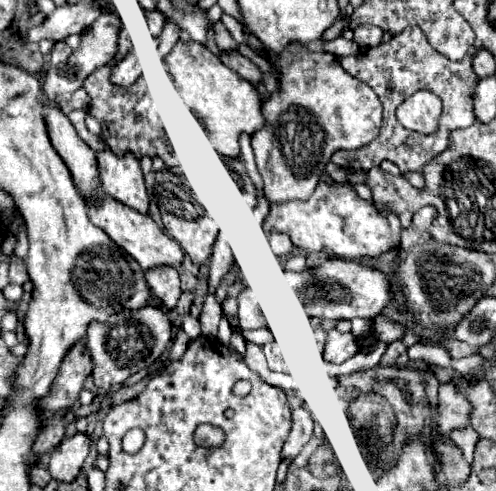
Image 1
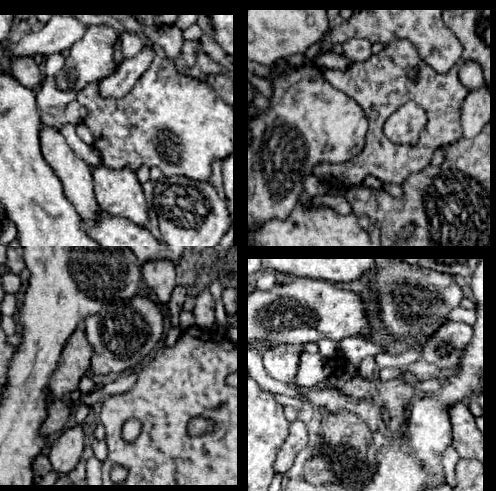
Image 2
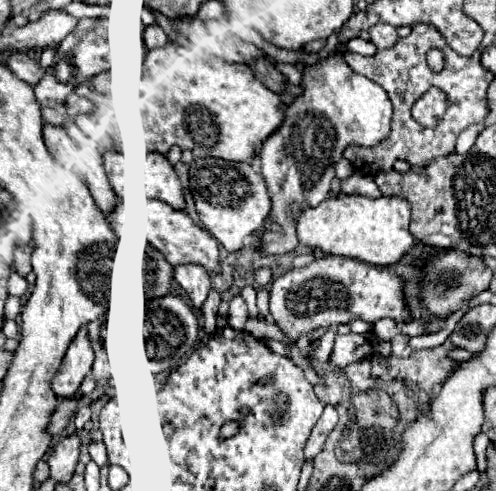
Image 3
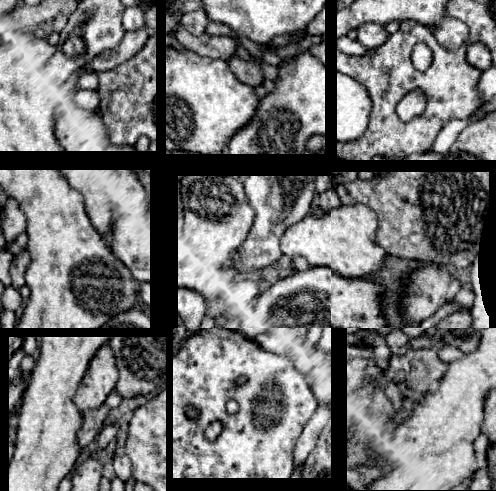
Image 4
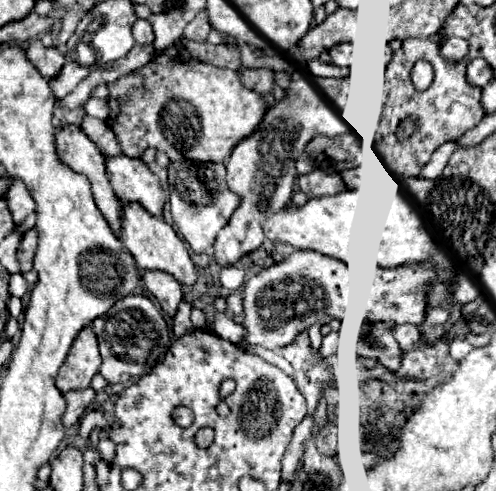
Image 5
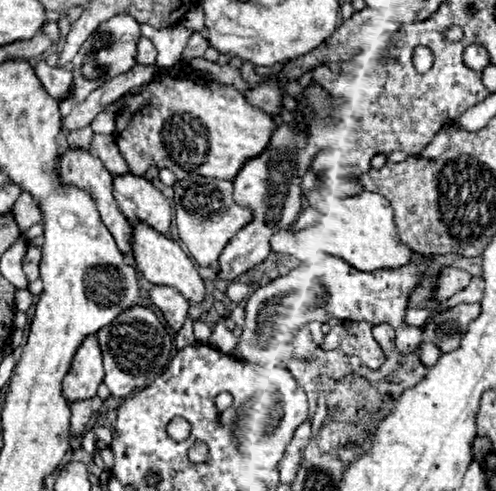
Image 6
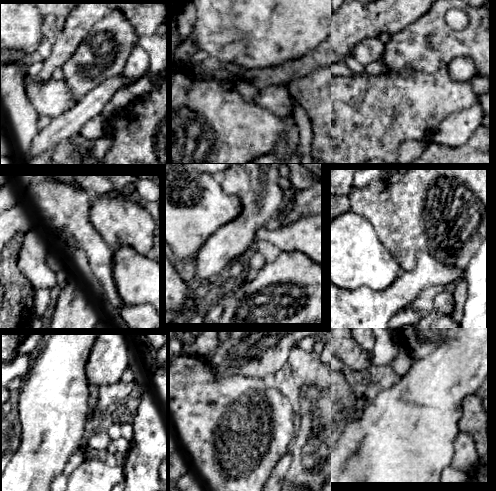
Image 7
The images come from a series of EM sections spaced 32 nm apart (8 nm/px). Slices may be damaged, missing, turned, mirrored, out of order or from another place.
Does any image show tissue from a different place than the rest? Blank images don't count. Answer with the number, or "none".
none

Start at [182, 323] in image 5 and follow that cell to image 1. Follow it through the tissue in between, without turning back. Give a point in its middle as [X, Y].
[185, 301]

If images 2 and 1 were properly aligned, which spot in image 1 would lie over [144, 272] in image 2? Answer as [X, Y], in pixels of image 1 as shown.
[149, 282]

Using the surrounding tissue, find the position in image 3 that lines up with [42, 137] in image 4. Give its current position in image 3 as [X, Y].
[36, 152]

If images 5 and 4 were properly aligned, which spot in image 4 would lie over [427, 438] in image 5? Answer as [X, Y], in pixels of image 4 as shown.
[414, 442]

